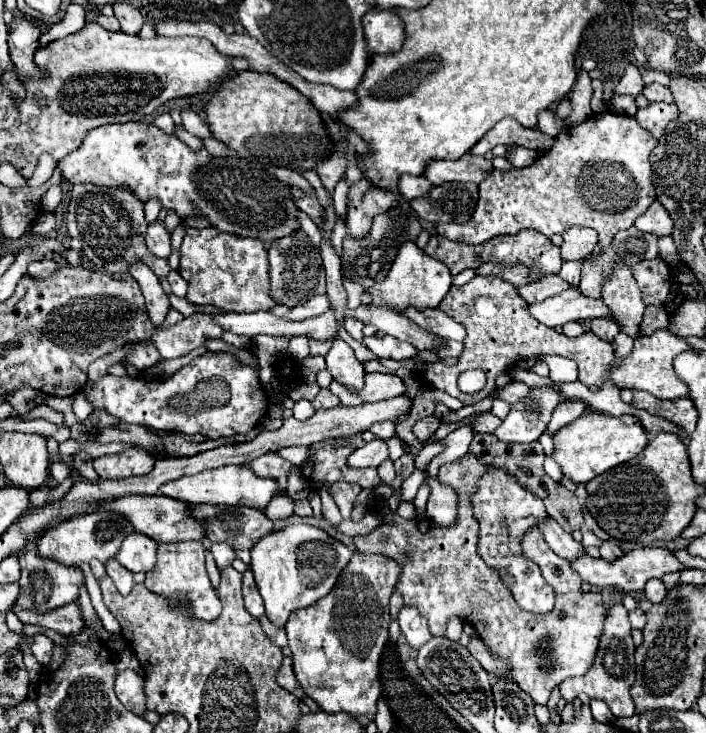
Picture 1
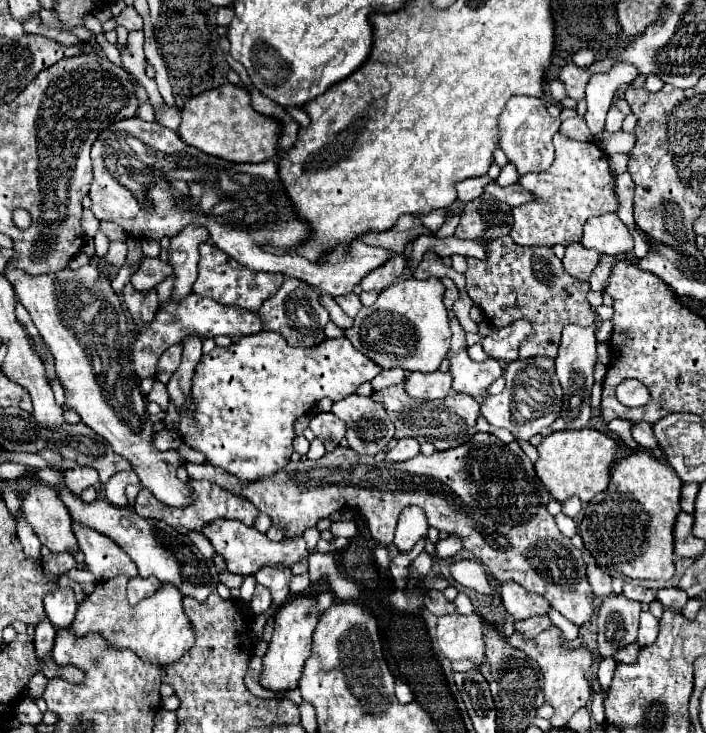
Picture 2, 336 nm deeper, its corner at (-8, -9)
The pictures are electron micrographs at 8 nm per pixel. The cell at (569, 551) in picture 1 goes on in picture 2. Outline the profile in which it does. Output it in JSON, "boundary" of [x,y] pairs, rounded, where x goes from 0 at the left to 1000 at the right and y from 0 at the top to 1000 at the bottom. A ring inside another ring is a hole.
{"boundary":[[[844,768],[830,774],[830,787],[833,787],[833,795],[836,795],[836,801],[839,801],[844,814],[861,814],[867,809],[864,784],[856,782]]]}

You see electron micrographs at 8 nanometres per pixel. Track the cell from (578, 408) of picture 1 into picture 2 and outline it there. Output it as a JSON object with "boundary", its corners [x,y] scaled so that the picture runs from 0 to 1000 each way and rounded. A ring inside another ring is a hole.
{"boundary":[[[904,574],[904,577],[895,577],[895,596],[904,607],[921,613],[932,626],[938,626],[938,618],[932,618],[932,607],[926,607],[926,591],[924,591],[924,583],[915,577],[915,574]]]}

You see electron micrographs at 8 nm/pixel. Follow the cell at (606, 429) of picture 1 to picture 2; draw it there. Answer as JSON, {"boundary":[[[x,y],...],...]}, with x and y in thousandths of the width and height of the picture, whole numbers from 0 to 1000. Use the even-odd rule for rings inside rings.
{"boundary":[[[819,585],[819,588],[785,588],[762,610],[765,626],[759,629],[759,645],[779,667],[782,678],[799,686],[805,678],[819,675],[824,683],[836,683],[844,673],[864,659],[864,643],[873,629],[875,604],[853,588]]]}

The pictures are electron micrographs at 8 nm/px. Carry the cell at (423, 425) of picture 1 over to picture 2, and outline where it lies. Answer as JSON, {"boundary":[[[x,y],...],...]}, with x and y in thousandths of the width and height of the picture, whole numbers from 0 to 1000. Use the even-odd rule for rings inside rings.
{"boundary":[[[567,599],[564,607],[547,618],[547,626],[567,632],[567,629],[578,629],[589,623],[592,618],[595,618],[595,604],[589,599]]]}

